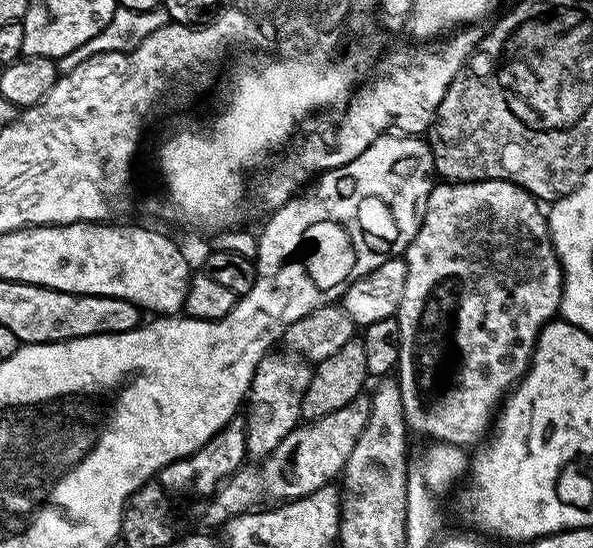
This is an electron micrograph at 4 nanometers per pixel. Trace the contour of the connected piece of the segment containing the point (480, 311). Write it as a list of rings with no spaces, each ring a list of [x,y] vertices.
[[[507,178],[481,182],[440,180],[433,185],[430,196],[426,200],[426,212],[422,216],[416,237],[410,240],[402,255],[407,268],[405,287],[398,311],[402,328],[398,381],[402,388],[402,408],[406,412],[408,429],[413,435],[425,434],[432,442],[449,442],[461,448],[469,448],[468,446],[472,445],[475,447],[489,433],[502,397],[507,395],[528,373],[528,367],[532,365],[532,352],[536,349],[536,341],[542,328],[557,317],[564,287],[564,269],[560,266],[560,257],[556,254],[552,234],[548,231],[545,211],[540,209],[542,206],[537,199],[523,190],[519,184],[509,182]]]

